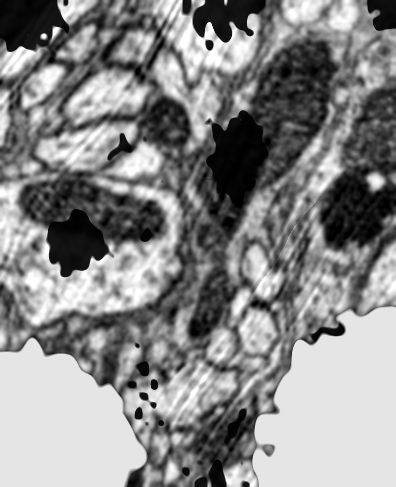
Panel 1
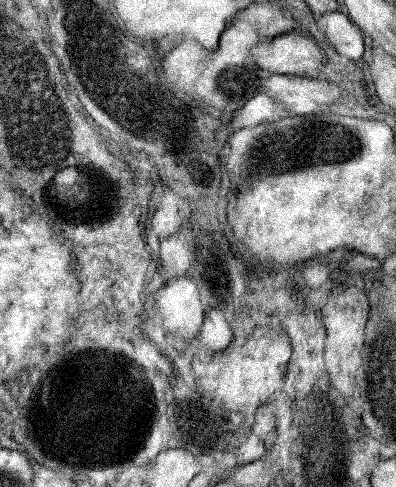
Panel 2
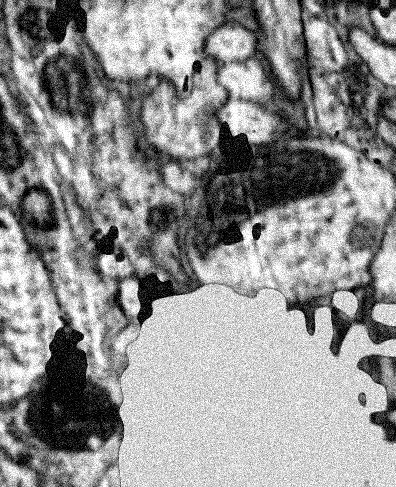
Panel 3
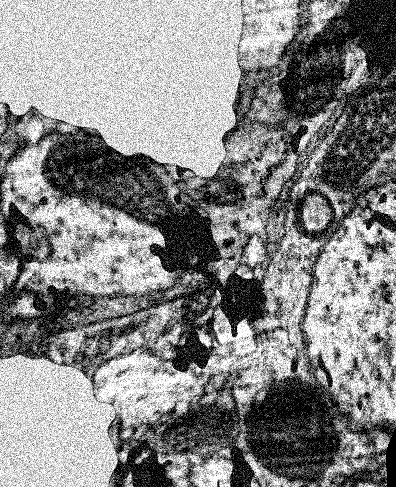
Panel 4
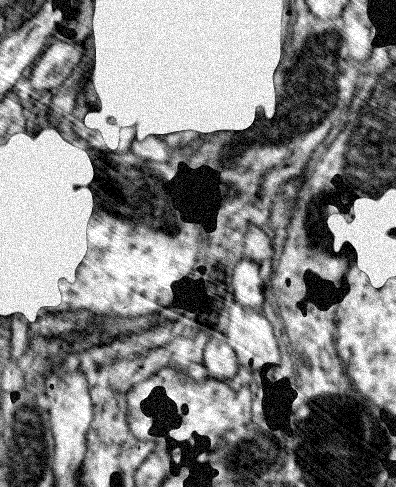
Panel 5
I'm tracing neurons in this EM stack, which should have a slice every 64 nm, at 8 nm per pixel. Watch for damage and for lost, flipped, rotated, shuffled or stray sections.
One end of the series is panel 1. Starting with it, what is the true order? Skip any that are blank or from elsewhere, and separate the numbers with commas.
1, 2, 5, 4, 3

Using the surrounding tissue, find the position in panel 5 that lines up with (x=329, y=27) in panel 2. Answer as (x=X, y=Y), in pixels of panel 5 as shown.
(x=66, y=58)

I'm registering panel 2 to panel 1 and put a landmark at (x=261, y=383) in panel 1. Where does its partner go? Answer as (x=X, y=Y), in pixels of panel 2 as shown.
(x=172, y=362)

